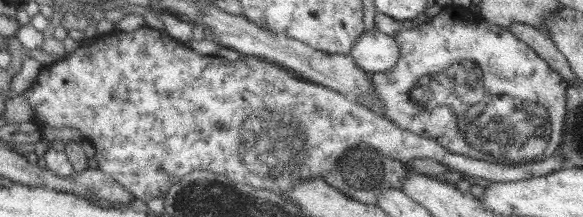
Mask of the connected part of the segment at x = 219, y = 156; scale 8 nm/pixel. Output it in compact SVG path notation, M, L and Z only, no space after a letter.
M149 26L129 33L118 29L107 30L64 58L42 65L38 77L27 89L26 97L38 127L77 128L95 148L97 168L129 190L135 199L143 201L164 196L171 186L198 170L224 174L239 187L257 193L262 189L287 191L299 181L319 178L330 172L349 149L361 144L406 164L415 158L433 159L467 178L492 182L517 182L543 177L560 170L565 164L565 159L557 152L543 162L515 166L449 152L437 141L401 129L367 105L296 76L277 63L247 55L233 62L216 54L202 55L167 33Z

